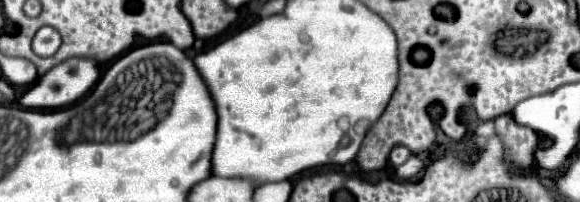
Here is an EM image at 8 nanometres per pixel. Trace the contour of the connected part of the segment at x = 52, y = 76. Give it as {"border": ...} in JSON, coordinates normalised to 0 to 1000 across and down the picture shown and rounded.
{"border":[[[122,287],[71,376],[33,505],[43,535],[105,535],[140,485],[167,396],[167,307]]]}

